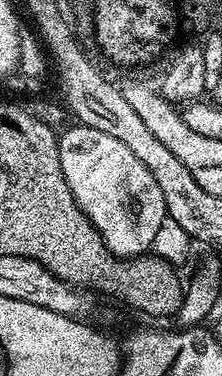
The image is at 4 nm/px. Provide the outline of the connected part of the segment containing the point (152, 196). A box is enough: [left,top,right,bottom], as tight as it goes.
[58,123,168,258]

